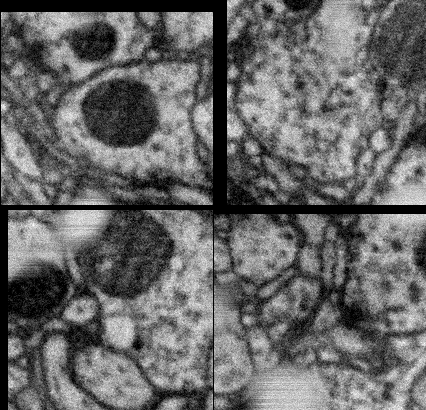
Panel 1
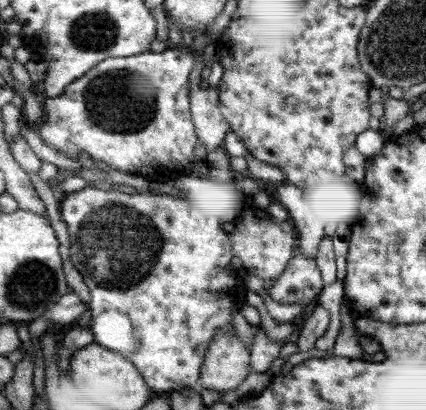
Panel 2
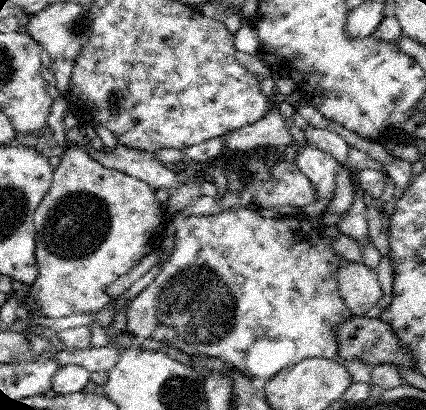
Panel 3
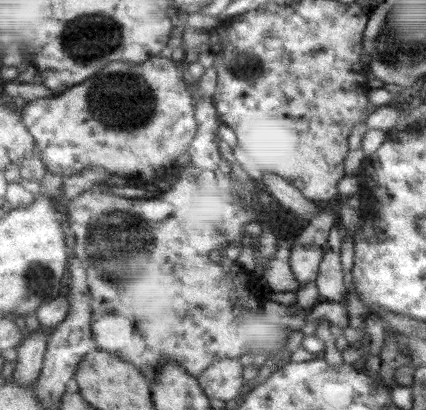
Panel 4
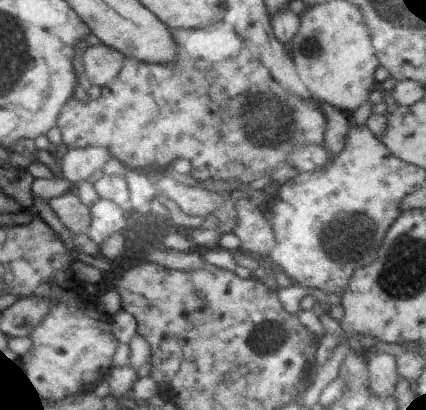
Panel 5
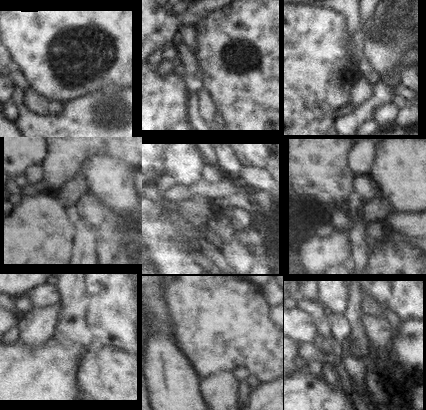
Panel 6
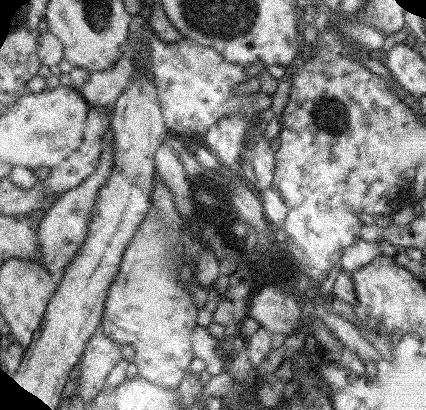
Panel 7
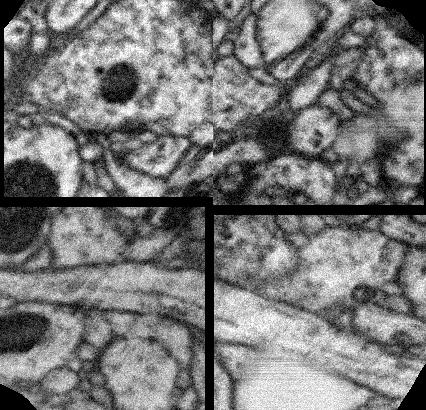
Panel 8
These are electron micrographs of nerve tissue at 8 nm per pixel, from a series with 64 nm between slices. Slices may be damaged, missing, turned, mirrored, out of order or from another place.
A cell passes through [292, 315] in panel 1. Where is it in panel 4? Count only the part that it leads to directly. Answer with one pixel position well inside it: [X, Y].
[305, 258]

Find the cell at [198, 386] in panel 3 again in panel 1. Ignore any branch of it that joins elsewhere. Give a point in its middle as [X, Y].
[19, 276]

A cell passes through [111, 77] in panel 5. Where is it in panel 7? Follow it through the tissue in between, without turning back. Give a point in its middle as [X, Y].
[102, 353]

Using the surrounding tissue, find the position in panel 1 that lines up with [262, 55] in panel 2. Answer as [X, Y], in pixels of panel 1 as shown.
[276, 54]

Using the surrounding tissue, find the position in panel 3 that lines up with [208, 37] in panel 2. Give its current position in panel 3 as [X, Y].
[69, 117]

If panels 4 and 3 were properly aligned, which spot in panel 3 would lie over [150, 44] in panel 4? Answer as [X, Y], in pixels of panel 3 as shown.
[44, 170]

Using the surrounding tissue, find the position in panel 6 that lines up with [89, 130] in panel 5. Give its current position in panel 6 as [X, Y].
[268, 340]

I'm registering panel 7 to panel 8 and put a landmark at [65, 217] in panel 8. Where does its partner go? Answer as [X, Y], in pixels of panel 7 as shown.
[211, 65]

